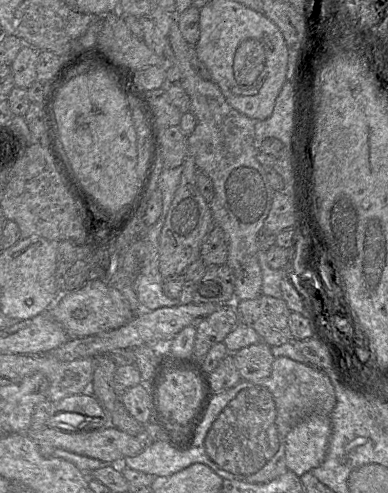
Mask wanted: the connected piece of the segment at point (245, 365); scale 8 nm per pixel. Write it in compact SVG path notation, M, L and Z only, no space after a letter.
M265 342L252 344L233 354L241 380L257 381L270 375L275 357Z

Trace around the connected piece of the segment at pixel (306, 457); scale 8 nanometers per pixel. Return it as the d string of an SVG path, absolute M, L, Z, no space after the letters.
M310 415L286 436L287 469L298 476L318 467L325 459L332 433L330 416Z

